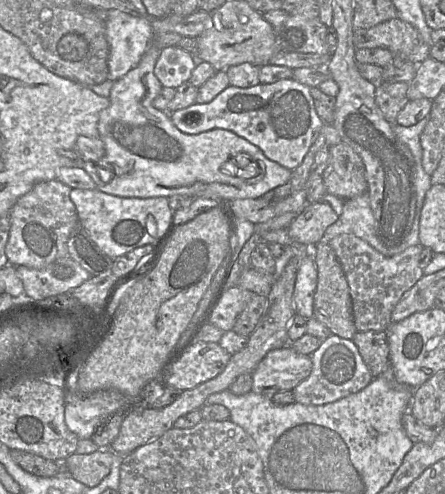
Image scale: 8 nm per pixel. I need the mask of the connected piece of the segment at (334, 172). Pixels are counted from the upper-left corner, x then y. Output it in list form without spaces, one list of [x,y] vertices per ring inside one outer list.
[[[346,143],[329,147],[329,162],[322,177],[327,193],[348,200],[368,192],[366,169],[361,157]]]

